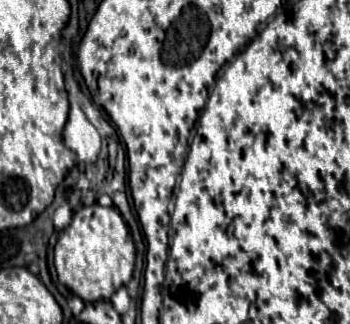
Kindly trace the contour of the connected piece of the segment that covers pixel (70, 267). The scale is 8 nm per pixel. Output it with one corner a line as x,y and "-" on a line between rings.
94,203
76,211
72,223
60,231
54,251
58,281
82,301
108,301
116,289
130,281
134,271
134,241
116,207

